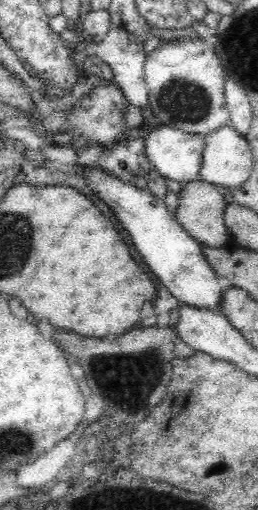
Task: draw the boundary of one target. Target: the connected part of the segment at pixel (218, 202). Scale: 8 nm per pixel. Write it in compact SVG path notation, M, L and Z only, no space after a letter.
M195 179L184 184L178 196L174 216L191 238L200 244L216 249L224 246L230 240L231 237L224 220L226 200L223 198L222 189L202 179Z

